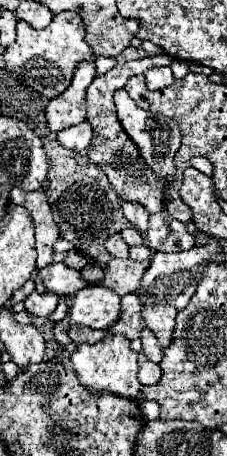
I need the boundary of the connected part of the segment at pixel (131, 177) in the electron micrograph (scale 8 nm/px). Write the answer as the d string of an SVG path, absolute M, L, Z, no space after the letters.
M166 54L146 56L142 60L132 60L126 62L124 66L118 64L112 70L108 70L106 74L96 76L86 92L86 106L88 106L86 120L92 124L92 130L94 130L94 138L88 146L90 160L104 170L110 184L118 192L120 200L142 204L150 214L158 214L164 210L164 206L162 206L164 180L156 178L156 174L154 174L154 170L150 170L150 166L144 166L144 160L140 158L140 150L136 150L136 144L128 138L128 134L124 134L124 130L120 130L120 120L116 118L112 94L118 88L124 88L132 76L144 74L146 70L150 70L154 66L170 66L170 64L172 64L172 58Z

